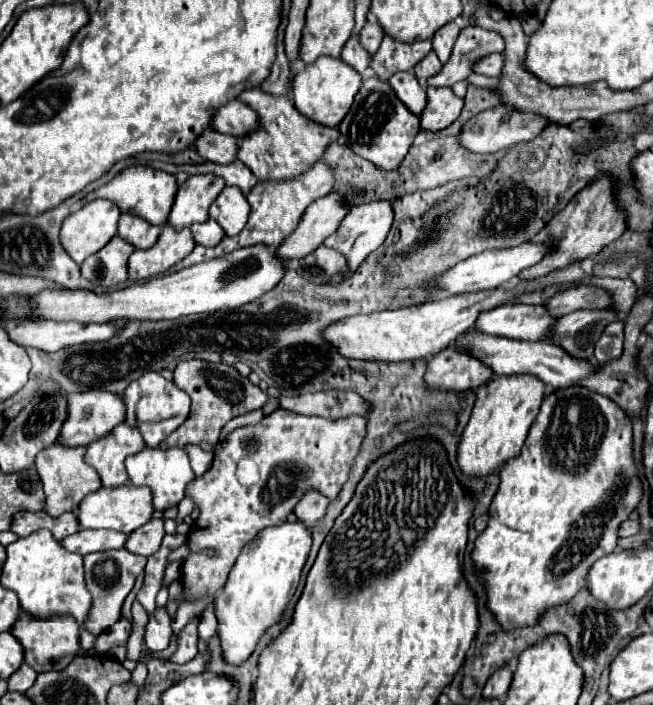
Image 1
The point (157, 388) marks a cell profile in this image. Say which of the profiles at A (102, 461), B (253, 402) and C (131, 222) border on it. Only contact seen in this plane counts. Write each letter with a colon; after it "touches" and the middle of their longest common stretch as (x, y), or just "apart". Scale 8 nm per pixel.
A: touches (130, 425)
B: touches (188, 411)
C: apart

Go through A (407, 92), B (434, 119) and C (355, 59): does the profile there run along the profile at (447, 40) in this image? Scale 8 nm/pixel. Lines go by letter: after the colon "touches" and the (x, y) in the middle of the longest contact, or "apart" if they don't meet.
A: apart
B: apart
C: apart

